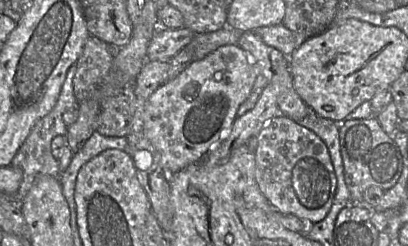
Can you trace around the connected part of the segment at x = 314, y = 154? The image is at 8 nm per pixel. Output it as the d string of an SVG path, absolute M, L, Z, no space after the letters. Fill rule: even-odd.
M278 114L257 136L255 179L261 193L281 214L294 215L307 224L322 221L337 191L337 178L326 144L295 120Z

